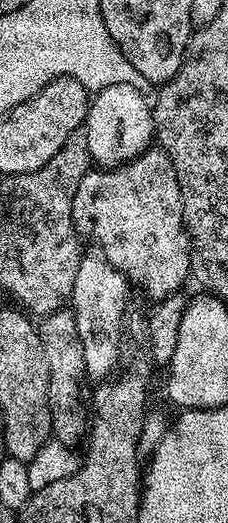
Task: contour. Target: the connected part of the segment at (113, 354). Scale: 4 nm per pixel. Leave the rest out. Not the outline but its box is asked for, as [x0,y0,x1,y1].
[68,252,128,380]

